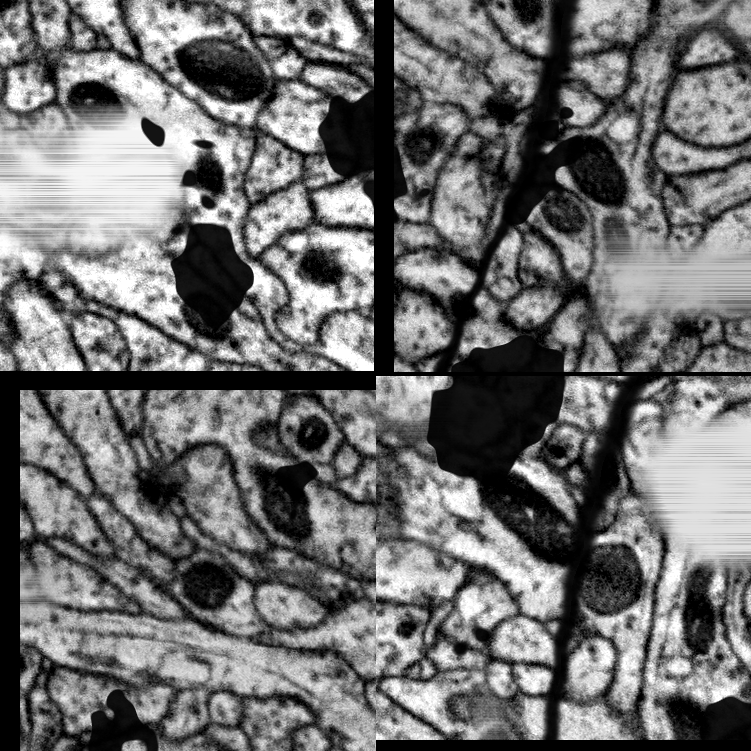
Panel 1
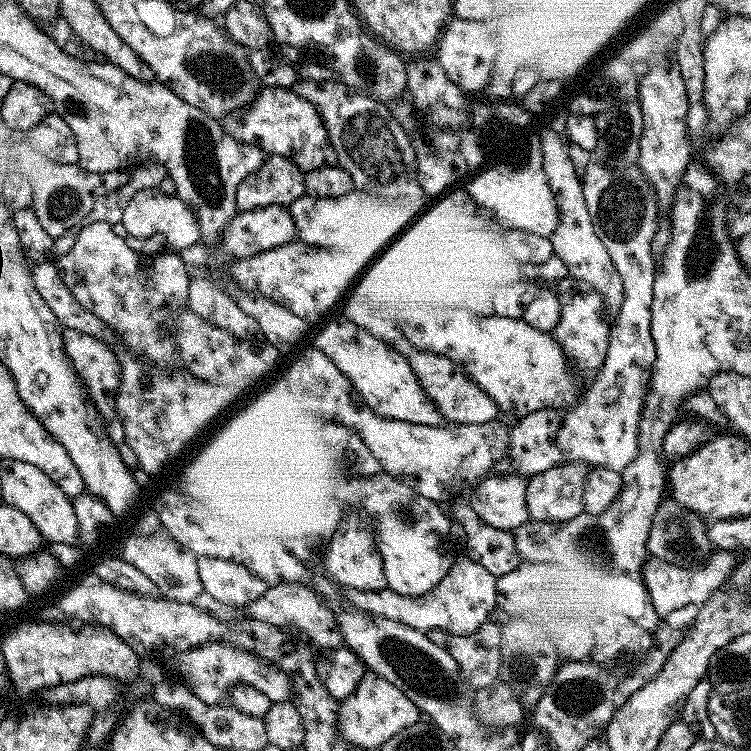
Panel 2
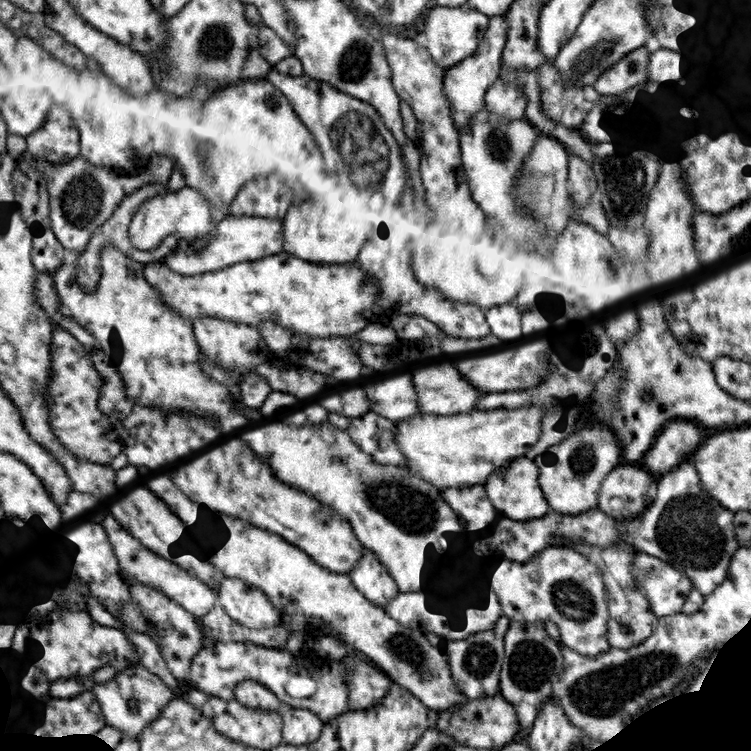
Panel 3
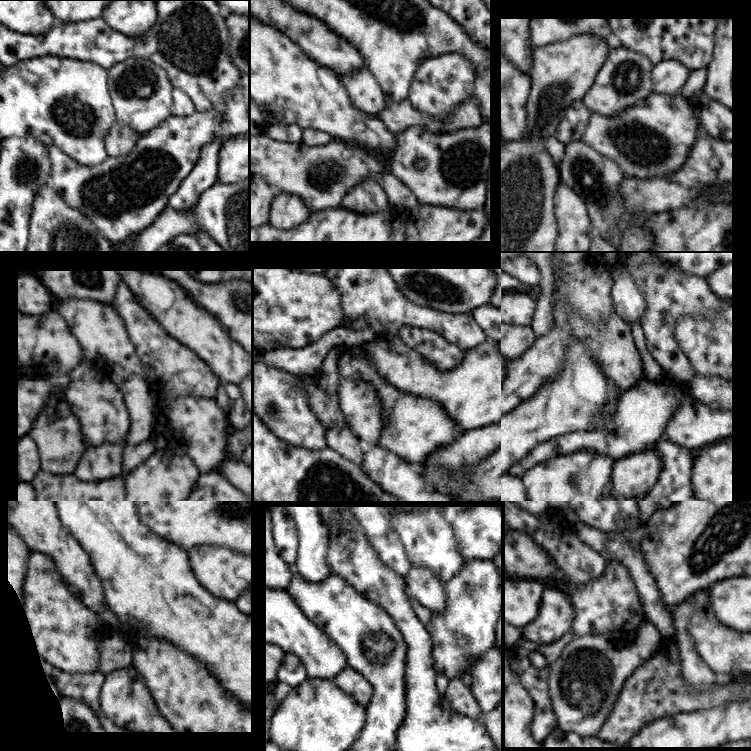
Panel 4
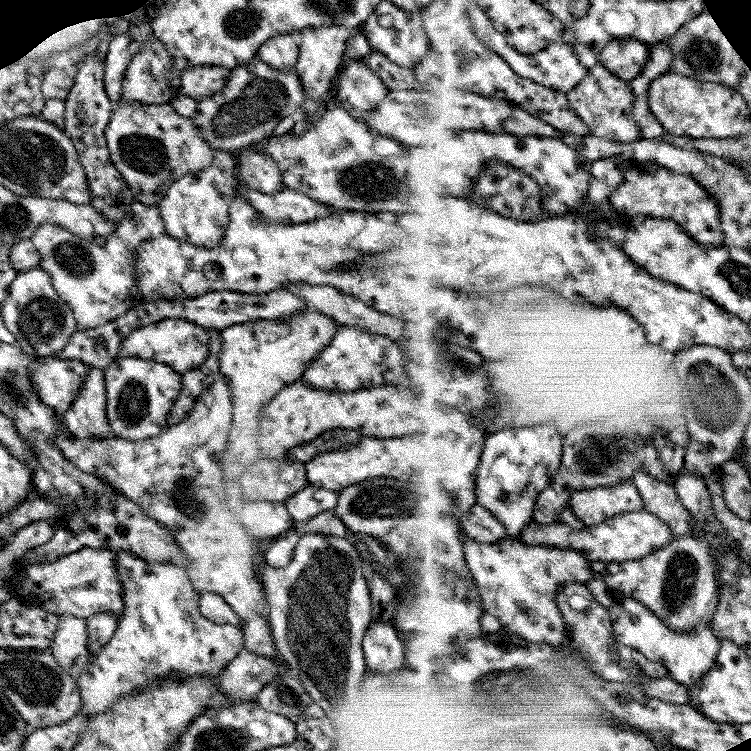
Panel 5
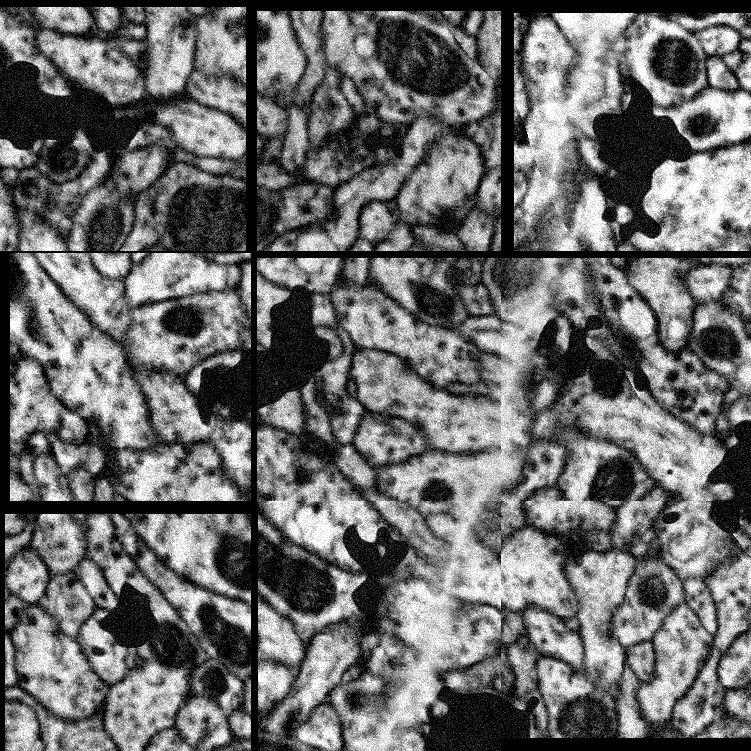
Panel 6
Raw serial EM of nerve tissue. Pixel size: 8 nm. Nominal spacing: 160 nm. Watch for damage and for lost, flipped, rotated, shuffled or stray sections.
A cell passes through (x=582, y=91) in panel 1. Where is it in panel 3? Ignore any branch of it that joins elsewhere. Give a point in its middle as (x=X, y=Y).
(x=625, y=492)

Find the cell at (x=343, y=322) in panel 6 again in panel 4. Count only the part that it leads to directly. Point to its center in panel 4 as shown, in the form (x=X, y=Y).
(x=371, y=643)

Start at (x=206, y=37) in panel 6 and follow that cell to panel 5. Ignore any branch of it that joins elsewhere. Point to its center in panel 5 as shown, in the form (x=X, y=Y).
(x=686, y=657)

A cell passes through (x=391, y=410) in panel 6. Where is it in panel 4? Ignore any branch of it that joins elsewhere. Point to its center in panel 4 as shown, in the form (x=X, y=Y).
(x=485, y=388)

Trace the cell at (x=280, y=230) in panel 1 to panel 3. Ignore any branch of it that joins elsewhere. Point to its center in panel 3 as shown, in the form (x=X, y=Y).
(x=234, y=240)

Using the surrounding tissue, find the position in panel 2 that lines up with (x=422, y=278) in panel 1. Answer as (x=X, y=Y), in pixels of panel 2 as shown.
(x=385, y=647)

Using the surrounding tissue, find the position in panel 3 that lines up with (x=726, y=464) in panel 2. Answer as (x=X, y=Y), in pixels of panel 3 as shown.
(x=731, y=457)

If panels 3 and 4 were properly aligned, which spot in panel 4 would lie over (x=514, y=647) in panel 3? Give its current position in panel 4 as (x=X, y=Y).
(x=7, y=155)

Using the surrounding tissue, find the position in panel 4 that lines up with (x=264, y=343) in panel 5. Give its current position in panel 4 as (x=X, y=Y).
(x=457, y=483)

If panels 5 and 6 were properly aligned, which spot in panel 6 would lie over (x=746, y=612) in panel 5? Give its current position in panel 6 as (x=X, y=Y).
(x=167, y=14)

